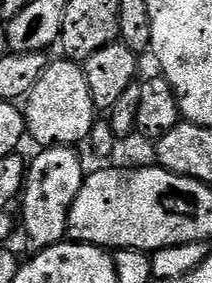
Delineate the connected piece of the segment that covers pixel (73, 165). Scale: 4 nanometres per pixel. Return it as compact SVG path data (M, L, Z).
M70 146L43 147L35 154L34 161L29 161L26 183L20 193L20 228L26 231L26 244L31 253L43 252L67 239L70 211L86 177L79 153Z

